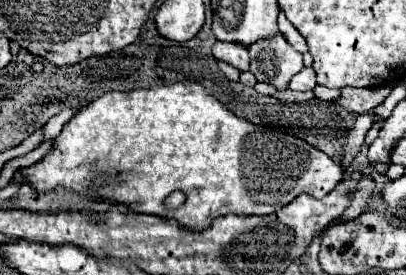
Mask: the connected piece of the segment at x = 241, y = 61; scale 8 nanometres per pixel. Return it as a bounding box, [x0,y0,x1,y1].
[212,41,250,71]

